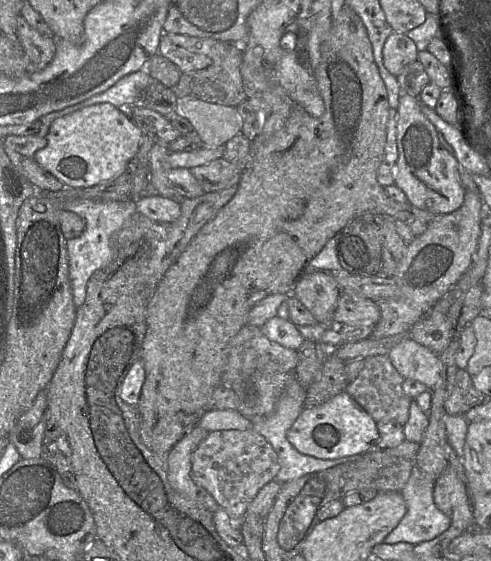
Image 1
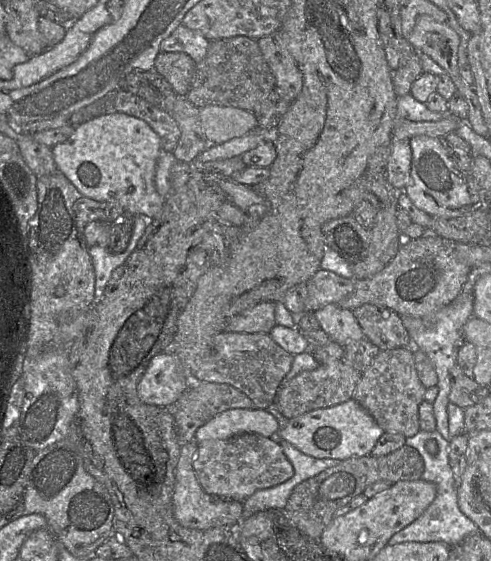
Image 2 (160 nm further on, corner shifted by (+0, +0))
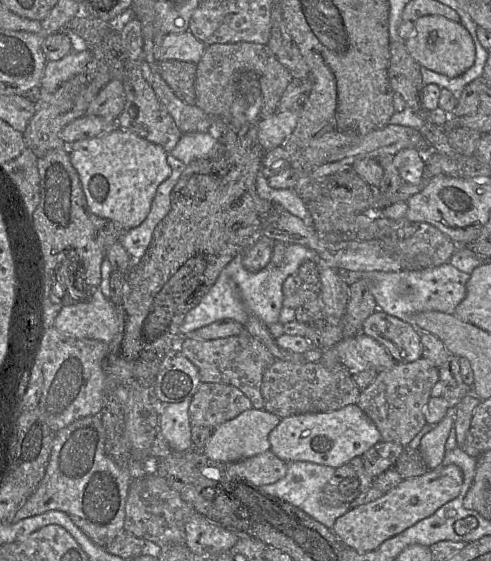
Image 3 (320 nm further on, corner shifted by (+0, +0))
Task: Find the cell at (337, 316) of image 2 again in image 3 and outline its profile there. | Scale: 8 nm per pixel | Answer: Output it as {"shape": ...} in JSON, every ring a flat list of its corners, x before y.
{"shape":[[364,333,342,338,335,347,342,364,351,373,367,369,379,372,397,363,381,344]]}

